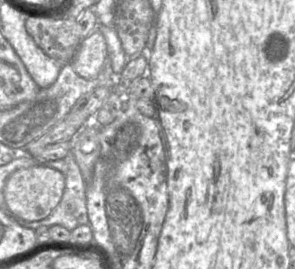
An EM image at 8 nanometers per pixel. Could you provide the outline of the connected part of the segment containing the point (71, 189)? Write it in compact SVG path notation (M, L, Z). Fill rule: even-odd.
M71 151L64 161L67 163L67 171L65 173L65 188L59 204L48 217L42 220L28 222L16 219L21 226L36 230L42 226L60 225L72 231L80 225L89 223L86 182Z

